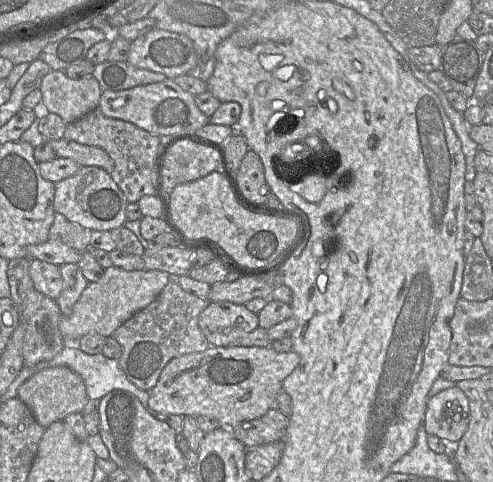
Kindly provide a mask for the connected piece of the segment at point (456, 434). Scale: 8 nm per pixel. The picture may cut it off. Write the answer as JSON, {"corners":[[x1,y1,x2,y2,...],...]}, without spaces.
{"corners":[[459,387,446,388,428,399,423,423,427,434,455,445,464,435,468,422,468,398]]}

